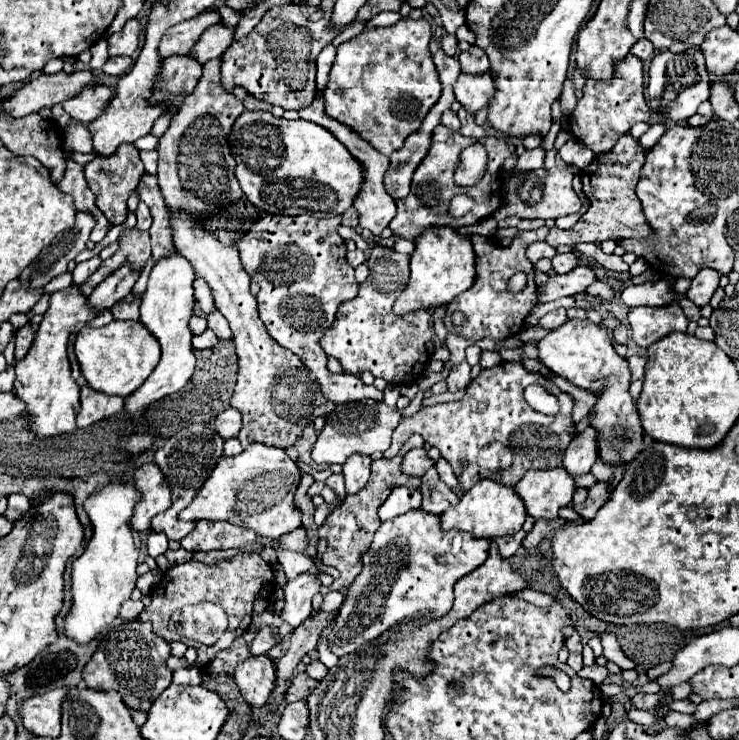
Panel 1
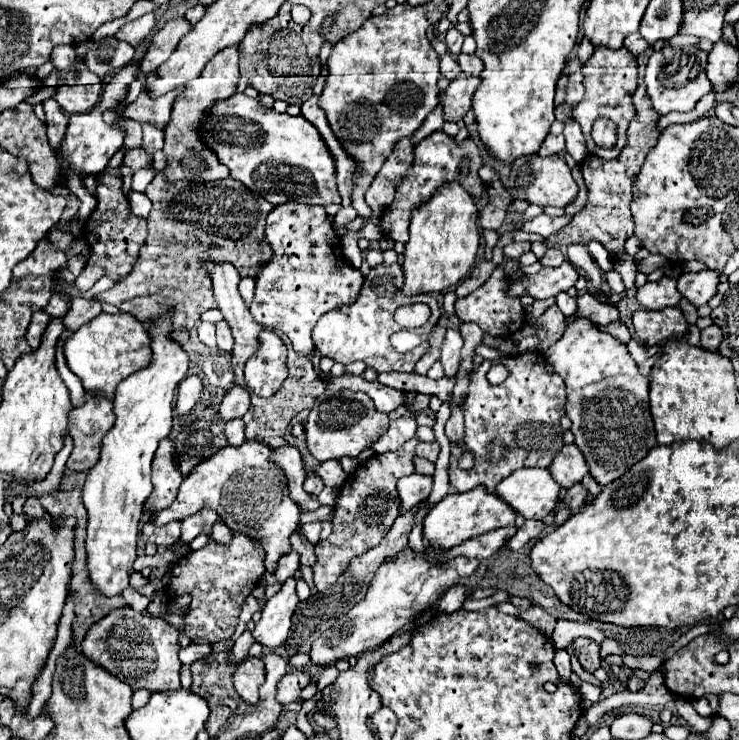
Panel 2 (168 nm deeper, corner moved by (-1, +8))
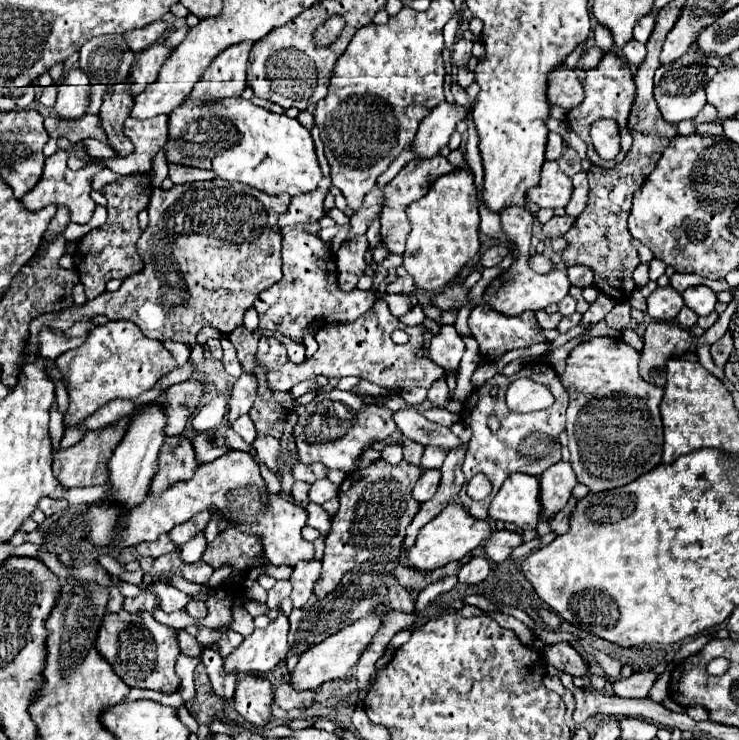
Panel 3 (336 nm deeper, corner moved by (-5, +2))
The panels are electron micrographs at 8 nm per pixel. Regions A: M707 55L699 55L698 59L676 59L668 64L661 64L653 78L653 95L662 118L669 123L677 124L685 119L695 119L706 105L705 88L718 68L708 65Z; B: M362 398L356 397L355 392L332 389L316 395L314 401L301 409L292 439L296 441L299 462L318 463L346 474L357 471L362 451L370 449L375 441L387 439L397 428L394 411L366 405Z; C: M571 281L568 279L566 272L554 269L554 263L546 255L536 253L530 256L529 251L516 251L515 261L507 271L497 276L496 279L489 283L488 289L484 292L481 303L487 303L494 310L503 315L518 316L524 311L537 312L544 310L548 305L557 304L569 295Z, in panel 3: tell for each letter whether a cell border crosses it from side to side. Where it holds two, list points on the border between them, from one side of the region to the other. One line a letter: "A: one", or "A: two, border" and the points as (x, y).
A: one
B: one
C: two, border (529, 255), (528, 264), (536, 272), (545, 274), (553, 269)

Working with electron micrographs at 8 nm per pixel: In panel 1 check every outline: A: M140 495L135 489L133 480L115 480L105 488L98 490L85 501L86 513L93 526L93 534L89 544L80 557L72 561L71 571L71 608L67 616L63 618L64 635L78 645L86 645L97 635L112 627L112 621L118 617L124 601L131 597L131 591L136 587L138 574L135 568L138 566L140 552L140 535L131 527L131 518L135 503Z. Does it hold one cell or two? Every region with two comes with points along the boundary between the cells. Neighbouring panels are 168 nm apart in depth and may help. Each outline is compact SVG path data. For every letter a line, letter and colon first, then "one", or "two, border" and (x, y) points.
A: one

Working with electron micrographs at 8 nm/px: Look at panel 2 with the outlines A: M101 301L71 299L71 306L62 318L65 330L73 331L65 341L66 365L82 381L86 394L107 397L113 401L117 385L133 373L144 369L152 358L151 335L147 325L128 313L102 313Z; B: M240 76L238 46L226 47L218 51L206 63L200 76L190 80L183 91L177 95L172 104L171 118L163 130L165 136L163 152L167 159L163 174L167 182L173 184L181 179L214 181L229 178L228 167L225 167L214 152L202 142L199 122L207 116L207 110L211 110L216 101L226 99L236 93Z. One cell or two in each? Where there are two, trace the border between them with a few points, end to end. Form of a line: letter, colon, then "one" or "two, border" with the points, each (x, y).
A: two, border (101, 313), (82, 324), (74, 332)
B: one

